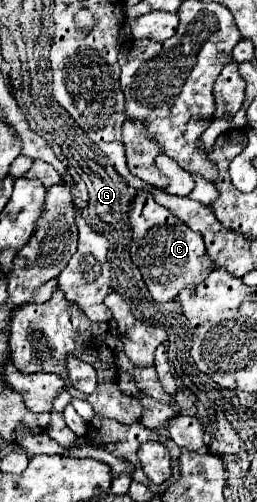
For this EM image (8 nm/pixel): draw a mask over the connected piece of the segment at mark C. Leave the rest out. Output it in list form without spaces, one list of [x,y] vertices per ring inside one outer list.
[[[149,192],[137,194],[129,220],[133,228],[133,240],[129,246],[131,260],[141,270],[147,290],[151,292],[151,298],[155,302],[173,300],[179,290],[187,288],[189,284],[201,284],[215,270],[213,262],[207,256],[201,234],[187,228],[167,208],[159,206]]]

